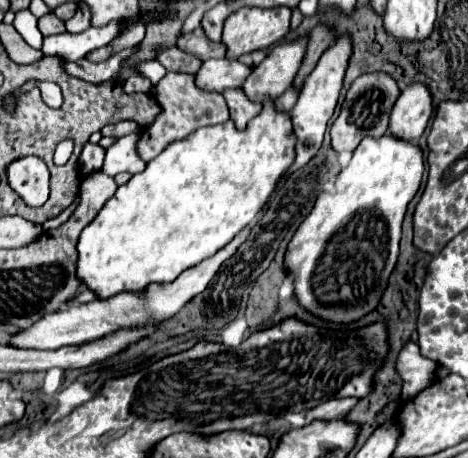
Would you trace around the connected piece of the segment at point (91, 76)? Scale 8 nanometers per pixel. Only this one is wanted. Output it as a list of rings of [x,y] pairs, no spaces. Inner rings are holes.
[[[137,46],[122,50],[115,54],[113,58],[109,58],[107,62],[103,62],[103,64],[93,64],[93,62],[87,62],[87,60],[65,62],[65,70],[67,70],[71,76],[83,78],[83,80],[87,80],[87,82],[105,82],[105,80],[115,78],[115,76],[119,74],[121,62],[137,52],[137,50]]]

